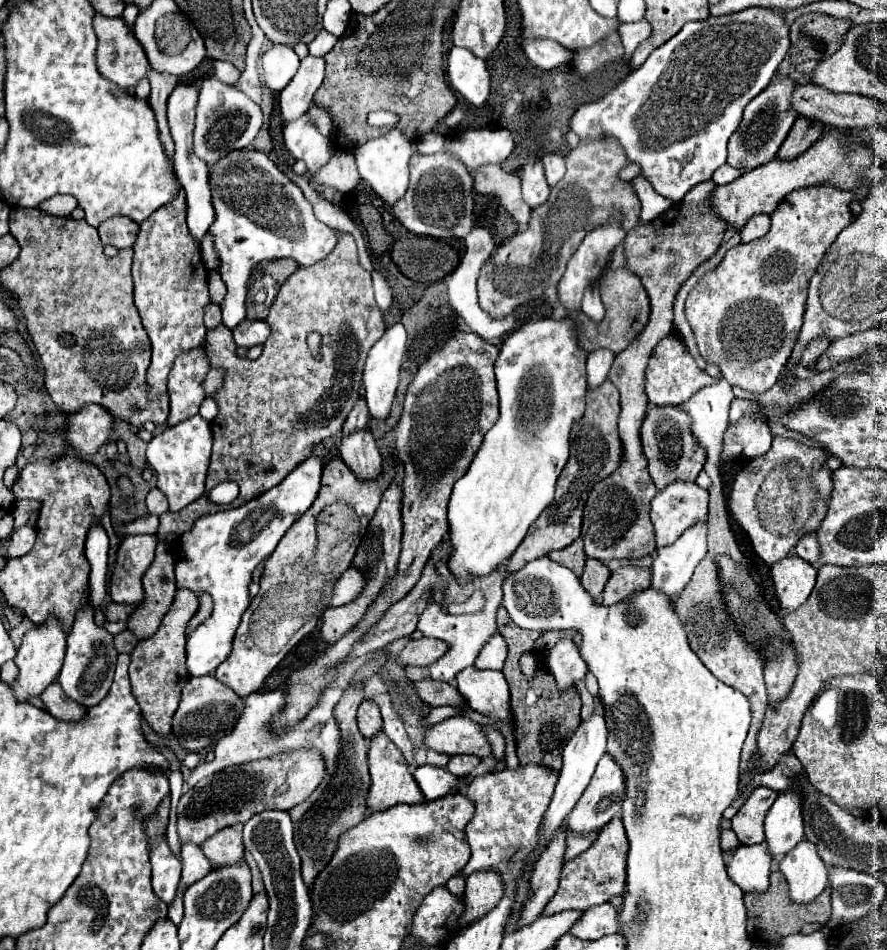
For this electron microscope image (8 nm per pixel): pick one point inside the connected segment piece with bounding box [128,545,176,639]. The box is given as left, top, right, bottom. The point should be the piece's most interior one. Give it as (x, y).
(159, 583)

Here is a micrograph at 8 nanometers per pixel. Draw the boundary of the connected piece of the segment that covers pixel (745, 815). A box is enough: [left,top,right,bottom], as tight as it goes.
[732,787,778,845]

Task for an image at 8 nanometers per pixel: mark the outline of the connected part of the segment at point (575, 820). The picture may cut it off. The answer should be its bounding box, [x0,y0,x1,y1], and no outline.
[562,753,626,835]

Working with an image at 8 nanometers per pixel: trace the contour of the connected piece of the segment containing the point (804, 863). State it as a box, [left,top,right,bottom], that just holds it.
[780,839,828,905]

